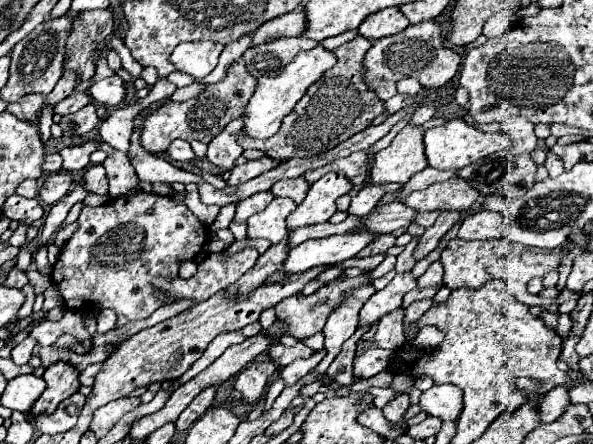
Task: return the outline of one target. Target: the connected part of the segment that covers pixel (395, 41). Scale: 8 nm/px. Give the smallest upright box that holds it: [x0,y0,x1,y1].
[365,20,459,100]

